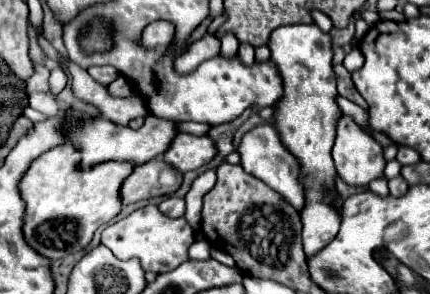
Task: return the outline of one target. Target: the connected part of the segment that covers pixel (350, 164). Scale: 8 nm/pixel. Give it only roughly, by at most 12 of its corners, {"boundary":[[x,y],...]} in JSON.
{"boundary":[[351,116],[331,154],[351,186],[383,176],[383,148]]}

